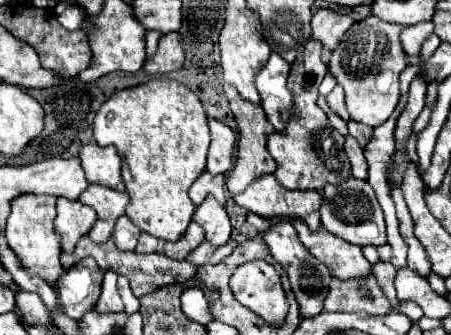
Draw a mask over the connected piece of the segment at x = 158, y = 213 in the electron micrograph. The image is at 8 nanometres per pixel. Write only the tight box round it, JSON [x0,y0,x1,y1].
[93,79,209,239]

